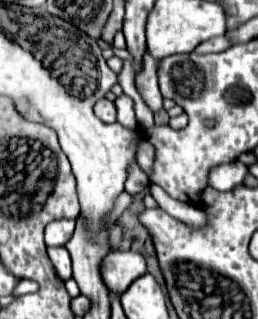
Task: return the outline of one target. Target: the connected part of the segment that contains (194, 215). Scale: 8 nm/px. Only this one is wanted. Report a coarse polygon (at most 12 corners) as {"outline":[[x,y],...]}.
{"outline":[[149,186],[151,196],[167,214],[195,228],[207,222],[197,206],[167,196],[159,186]]}

